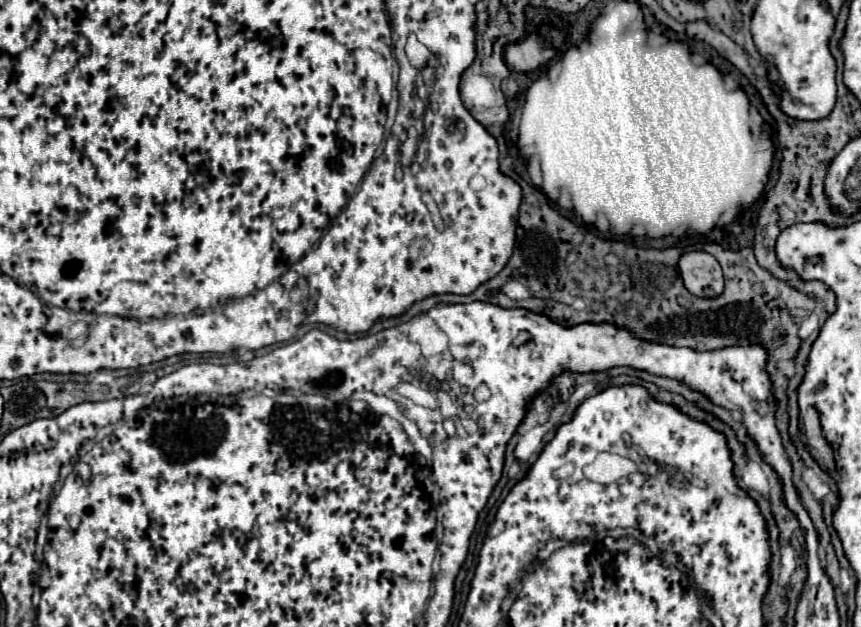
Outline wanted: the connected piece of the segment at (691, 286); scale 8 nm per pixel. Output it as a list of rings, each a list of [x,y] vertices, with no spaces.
[[[689,251],[679,259],[679,273],[685,288],[697,297],[719,297],[723,273],[719,261],[705,251]]]

